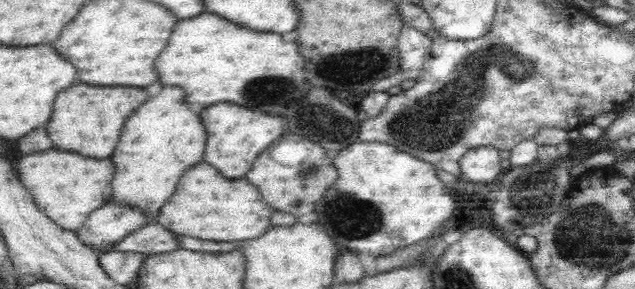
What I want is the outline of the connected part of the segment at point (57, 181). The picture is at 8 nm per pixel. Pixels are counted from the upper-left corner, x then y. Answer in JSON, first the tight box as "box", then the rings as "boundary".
{"box":[16,147,114,232],"boundary":[[[53,147],[53,149],[45,151],[45,153],[42,154],[21,156],[16,165],[16,170],[23,185],[33,196],[38,208],[49,217],[49,219],[52,219],[59,225],[59,227],[67,231],[75,232],[78,230],[91,212],[94,212],[95,209],[99,209],[99,207],[103,207],[103,205],[110,201],[110,183],[114,176],[114,167],[110,158],[99,161],[80,156],[76,153],[64,152]]]}

